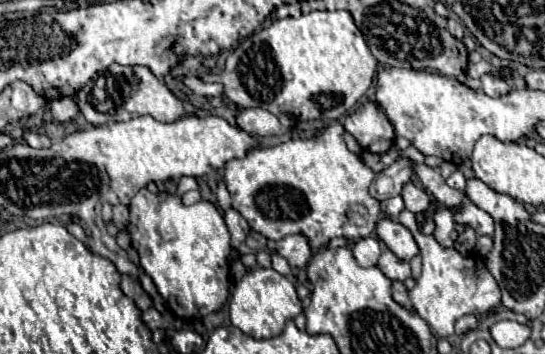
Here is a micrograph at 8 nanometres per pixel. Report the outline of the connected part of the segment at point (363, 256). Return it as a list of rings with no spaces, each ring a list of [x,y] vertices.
[[[360,239],[358,243],[354,243],[354,257],[358,261],[360,267],[372,267],[376,265],[378,257],[380,257],[380,243],[376,239]]]

